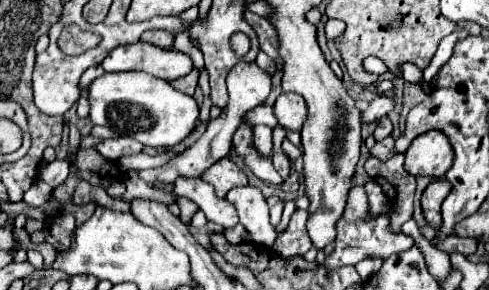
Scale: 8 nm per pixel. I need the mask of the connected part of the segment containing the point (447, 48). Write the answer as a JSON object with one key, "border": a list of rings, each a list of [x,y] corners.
{"border":[[[456,31],[446,36],[439,44],[438,49],[432,58],[428,67],[423,71],[423,83],[428,83],[438,73],[439,69],[452,56],[455,44],[460,40],[466,38],[464,31]]]}

